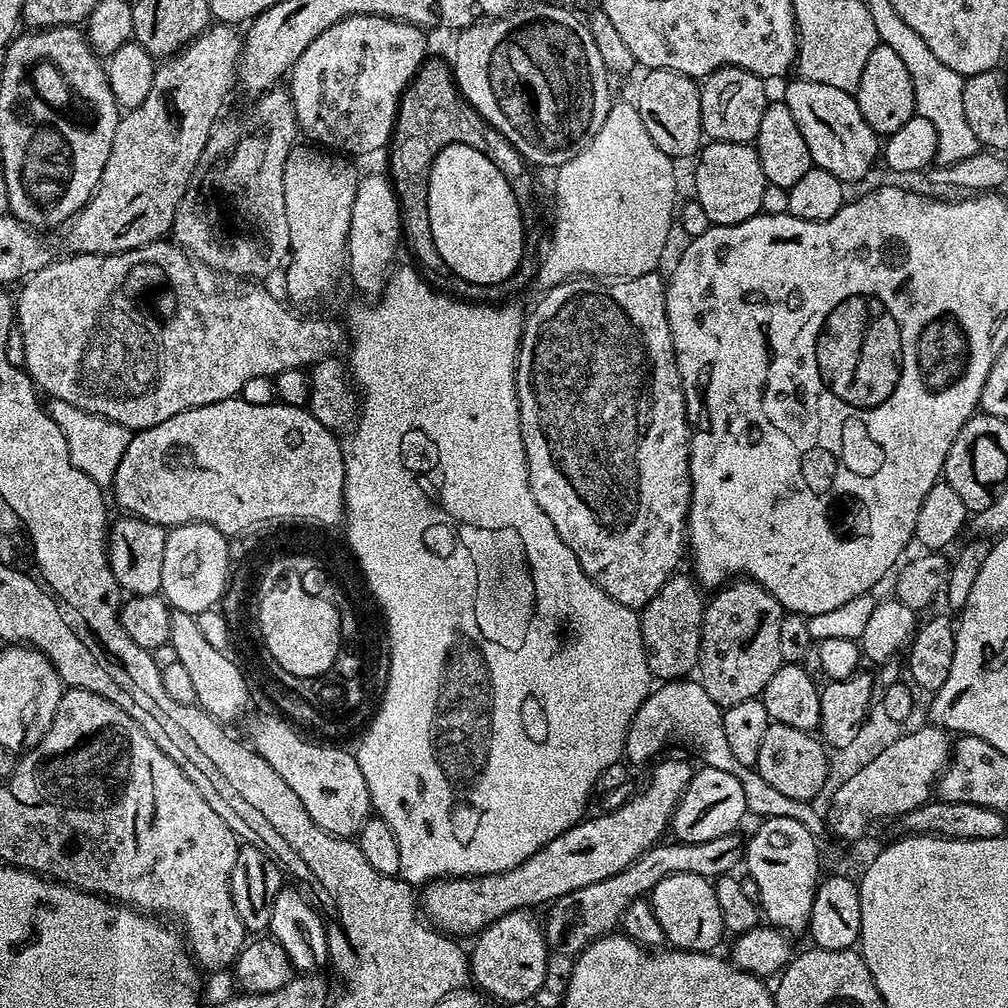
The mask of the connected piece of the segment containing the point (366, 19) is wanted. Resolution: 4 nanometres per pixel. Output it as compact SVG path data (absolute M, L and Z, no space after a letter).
M348 16L318 34L318 38L314 38L314 42L310 42L292 63L286 80L303 139L352 158L368 156L383 144L385 147L392 138L392 125L396 122L396 108L404 87L426 59L424 51L428 48L428 40L424 36L427 36L425 29L407 24L405 20L392 20L389 16Z

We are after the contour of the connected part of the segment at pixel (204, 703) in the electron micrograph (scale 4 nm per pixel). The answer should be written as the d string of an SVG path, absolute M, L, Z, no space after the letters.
M173 611L168 643L174 646L176 660L182 662L194 681L194 694L199 707L221 722L236 720L247 710L248 684L240 673L241 665L235 659L232 661L225 649L215 648L210 646L210 642L206 642L206 634L202 634L195 615Z

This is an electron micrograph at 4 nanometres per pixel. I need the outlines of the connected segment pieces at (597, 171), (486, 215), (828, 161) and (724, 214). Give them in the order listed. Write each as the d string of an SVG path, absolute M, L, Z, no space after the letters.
M613 103L608 112L606 122L602 122L602 130L594 134L594 138L574 158L555 169L556 175L556 221L552 224L552 245L547 245L542 259L539 261L538 280L544 286L560 284L563 280L571 280L577 276L590 276L593 278L623 278L626 276L641 276L647 272L657 271L661 266L660 259L664 256L664 247L668 244L668 231L674 228L674 213L678 208L676 200L676 168L673 157L662 154L658 146L654 146L654 138L646 134L646 126L642 126L642 118L638 114L635 103Z
M447 144L434 158L426 189L428 233L445 269L467 284L500 284L515 274L523 258L525 231L514 192L494 162L472 144Z
M801 78L791 80L787 81L789 84L784 88L782 102L790 110L803 140L806 141L806 150L810 150L813 165L822 170L830 170L830 174L834 174L834 178L845 182L862 179L871 170L872 163L878 160L881 155L882 140L870 126L870 122L866 122L866 118L862 118L862 110L858 110L855 95L837 87L828 86L823 82L808 81Z
M713 140L701 147L694 163L696 163L694 198L700 203L702 210L706 210L709 225L737 224L761 215L762 190L766 190L769 182L752 144Z

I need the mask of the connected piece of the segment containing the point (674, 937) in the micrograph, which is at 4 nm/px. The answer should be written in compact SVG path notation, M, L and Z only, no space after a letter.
M674 874L670 878L662 878L658 886L650 893L652 909L656 920L662 922L664 939L673 949L685 952L712 952L720 944L720 939L726 936L722 922L722 910L718 910L718 898L713 881L707 876L698 874Z

